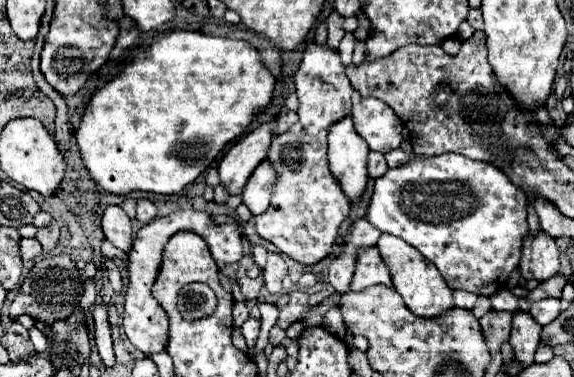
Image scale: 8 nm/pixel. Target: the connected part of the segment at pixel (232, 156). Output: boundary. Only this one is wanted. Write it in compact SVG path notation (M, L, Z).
M262 124L228 150L228 154L218 164L220 184L228 190L228 194L242 194L254 168L266 160L270 142L270 124Z

